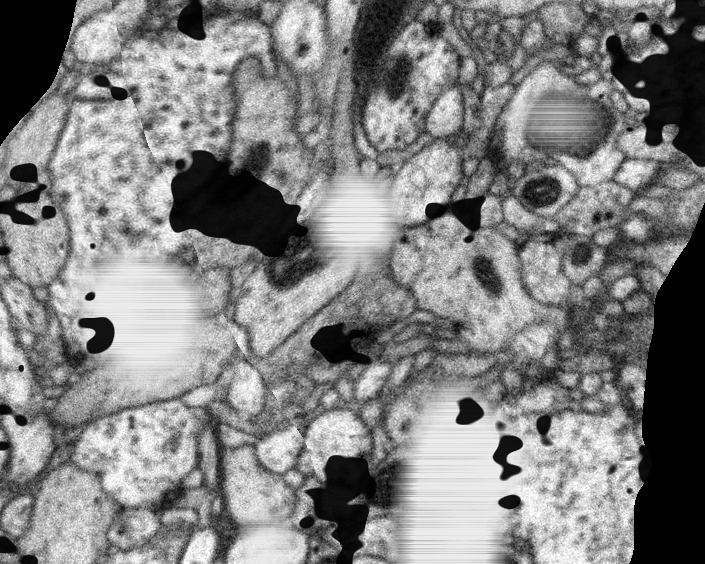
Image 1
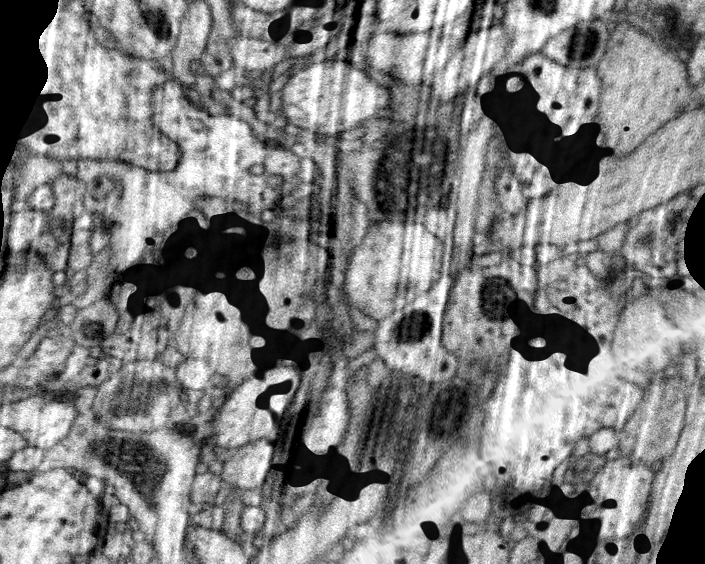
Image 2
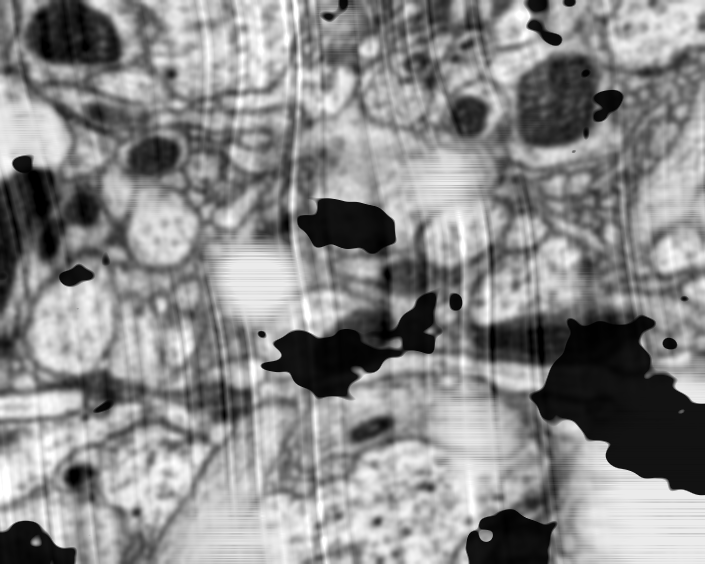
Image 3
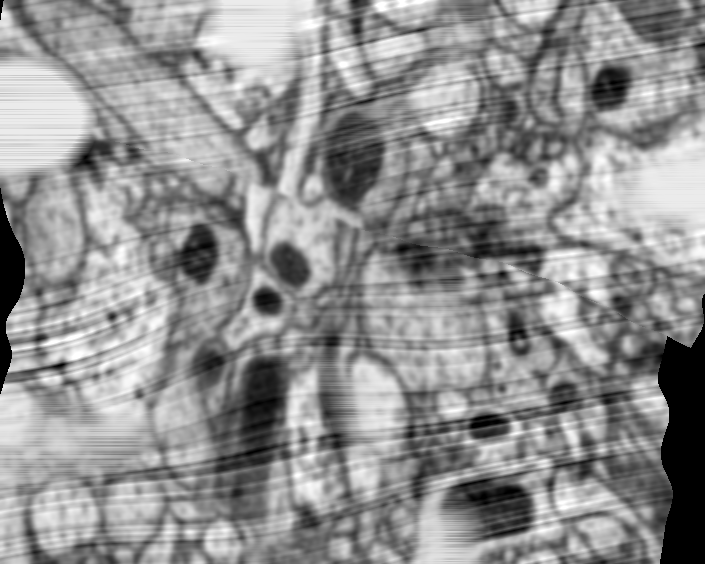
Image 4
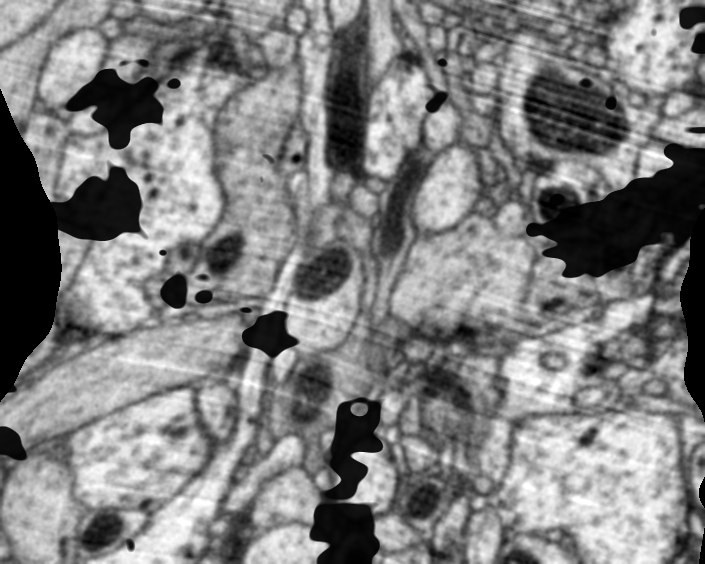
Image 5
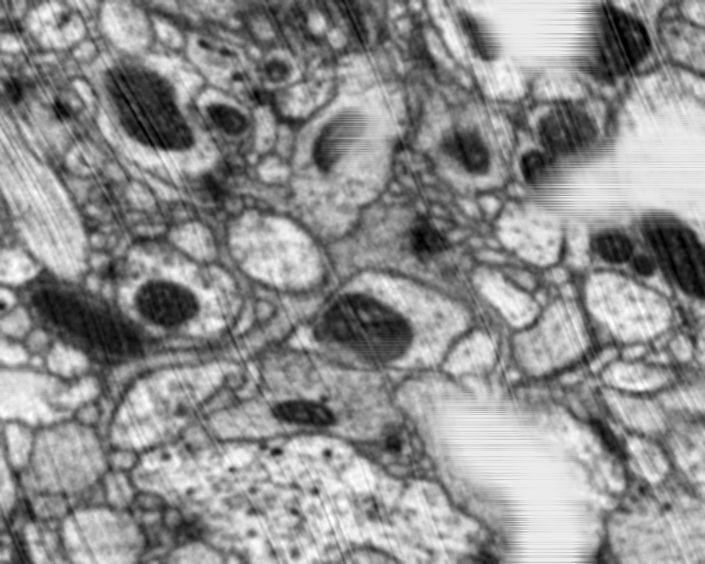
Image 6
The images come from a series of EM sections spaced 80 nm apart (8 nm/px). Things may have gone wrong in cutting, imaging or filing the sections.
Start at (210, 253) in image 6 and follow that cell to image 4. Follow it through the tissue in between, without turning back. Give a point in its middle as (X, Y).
(364, 467)

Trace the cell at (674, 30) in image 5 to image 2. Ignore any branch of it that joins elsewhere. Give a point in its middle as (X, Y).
(31, 534)

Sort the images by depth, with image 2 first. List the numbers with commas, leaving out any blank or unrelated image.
2, 4, 5, 3, 1, 6

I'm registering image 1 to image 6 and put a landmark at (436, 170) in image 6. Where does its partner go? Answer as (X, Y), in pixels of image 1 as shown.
(418, 358)

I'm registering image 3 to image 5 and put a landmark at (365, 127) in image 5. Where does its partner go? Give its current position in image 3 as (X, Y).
(512, 319)

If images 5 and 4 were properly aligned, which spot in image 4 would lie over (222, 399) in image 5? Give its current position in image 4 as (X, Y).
(276, 128)

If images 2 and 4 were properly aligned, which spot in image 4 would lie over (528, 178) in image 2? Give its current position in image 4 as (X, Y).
(240, 118)

